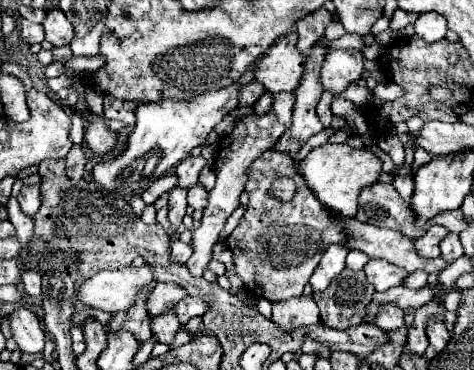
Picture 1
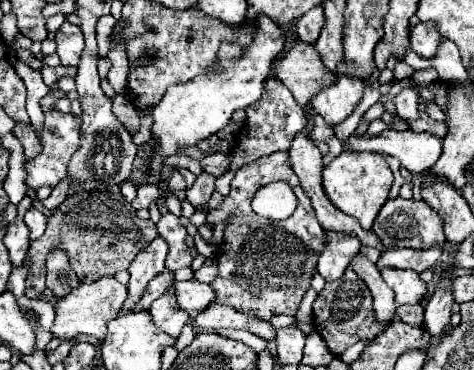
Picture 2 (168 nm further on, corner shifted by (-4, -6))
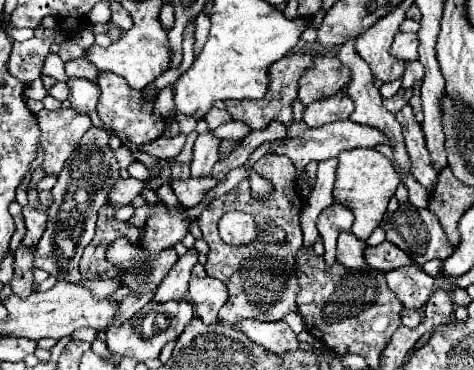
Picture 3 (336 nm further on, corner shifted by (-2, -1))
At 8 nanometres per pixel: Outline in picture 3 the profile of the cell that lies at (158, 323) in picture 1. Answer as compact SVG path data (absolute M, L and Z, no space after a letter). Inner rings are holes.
M187 251L175 265L173 269L165 275L161 285L155 291L155 301L165 303L165 301L181 301L189 289L189 277L191 269L197 263L195 251Z

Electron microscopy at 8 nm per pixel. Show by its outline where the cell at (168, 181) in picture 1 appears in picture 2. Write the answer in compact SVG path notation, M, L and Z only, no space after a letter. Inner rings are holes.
M141 184L141 186L137 186L137 196L135 196L135 200L131 202L131 206L133 206L135 210L139 210L139 208L149 208L149 204L151 204L153 200L157 200L159 196L161 196L161 192L159 192L157 186L153 186L153 184Z

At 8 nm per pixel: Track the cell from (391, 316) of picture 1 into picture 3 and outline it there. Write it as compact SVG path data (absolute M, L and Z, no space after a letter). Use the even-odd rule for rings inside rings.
M341 233L337 239L337 261L343 263L345 267L357 269L365 267L367 261L363 259L365 251L365 241L357 239L353 233Z

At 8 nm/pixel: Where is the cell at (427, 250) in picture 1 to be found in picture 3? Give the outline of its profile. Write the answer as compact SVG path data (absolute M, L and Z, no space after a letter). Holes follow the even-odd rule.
M383 241L381 245L377 247L367 247L365 249L365 259L371 267L379 269L379 271L391 271L391 269L399 269L399 267L405 267L405 265L411 265L413 259L401 251L397 245L389 243L389 241Z

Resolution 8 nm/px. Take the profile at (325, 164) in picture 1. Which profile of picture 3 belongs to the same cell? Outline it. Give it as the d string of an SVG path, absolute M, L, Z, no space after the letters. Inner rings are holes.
M355 149L355 151L343 151L339 157L337 165L337 179L335 179L335 189L333 197L343 203L351 213L355 215L355 223L351 233L365 241L375 227L379 227L381 219L385 217L387 203L391 195L395 193L397 185L401 183L391 161L381 155L377 149Z

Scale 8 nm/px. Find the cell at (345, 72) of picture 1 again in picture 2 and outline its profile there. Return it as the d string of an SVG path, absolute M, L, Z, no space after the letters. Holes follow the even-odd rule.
M339 74L339 80L333 88L317 94L311 100L311 108L329 124L341 124L361 102L363 98L363 80L353 80L345 74Z

